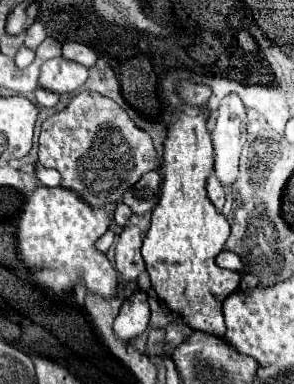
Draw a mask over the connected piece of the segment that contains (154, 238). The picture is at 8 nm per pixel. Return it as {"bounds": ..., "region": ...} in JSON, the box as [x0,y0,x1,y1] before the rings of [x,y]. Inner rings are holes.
{"bounds":[141,113,241,337],"region":[[[179,113],[179,121],[169,129],[161,167],[163,193],[151,213],[151,227],[143,239],[141,253],[159,301],[177,311],[193,331],[223,337],[223,297],[237,291],[241,275],[215,263],[229,237],[229,223],[217,213],[205,193],[205,181],[213,173],[213,145],[205,123],[207,115],[187,117]]]}

